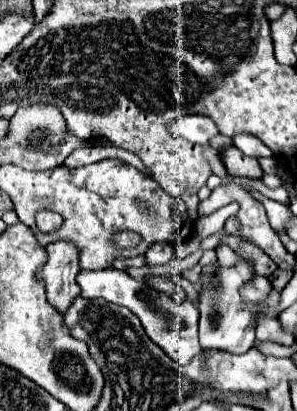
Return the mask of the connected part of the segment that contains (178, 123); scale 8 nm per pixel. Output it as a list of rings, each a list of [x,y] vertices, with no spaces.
[[[184,115],[169,124],[169,132],[193,144],[209,144],[209,138],[219,130],[211,118],[203,115]]]

